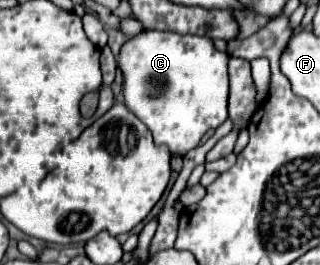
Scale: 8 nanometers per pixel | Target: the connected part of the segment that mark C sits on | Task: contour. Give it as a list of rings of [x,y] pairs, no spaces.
[[[143,31],[127,41],[119,53],[119,69],[125,79],[125,105],[151,129],[157,145],[167,145],[171,153],[185,155],[199,145],[209,129],[217,129],[227,119],[227,61],[229,55],[217,51],[209,37],[179,35],[173,31]]]

